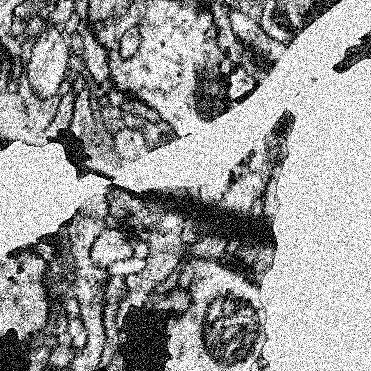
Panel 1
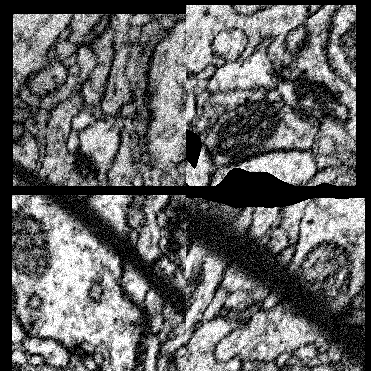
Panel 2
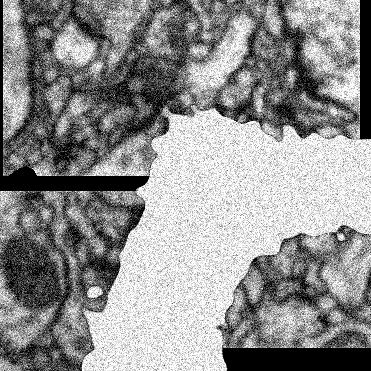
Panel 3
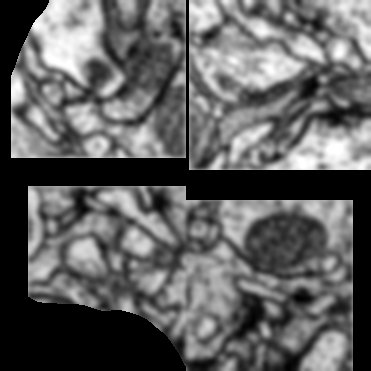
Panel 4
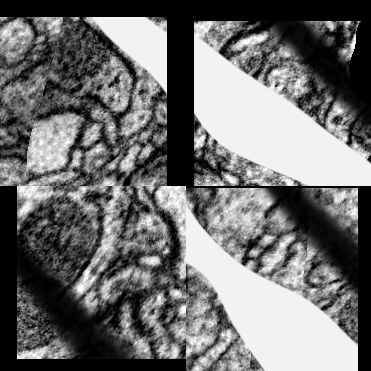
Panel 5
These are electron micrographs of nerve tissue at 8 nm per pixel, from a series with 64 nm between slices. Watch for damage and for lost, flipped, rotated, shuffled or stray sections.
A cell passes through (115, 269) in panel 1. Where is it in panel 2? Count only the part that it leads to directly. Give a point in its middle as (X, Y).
(79, 120)

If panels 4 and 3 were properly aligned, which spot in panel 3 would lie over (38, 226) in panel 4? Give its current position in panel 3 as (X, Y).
(333, 329)

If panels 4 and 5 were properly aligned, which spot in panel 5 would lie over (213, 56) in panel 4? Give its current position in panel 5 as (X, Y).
(54, 25)

